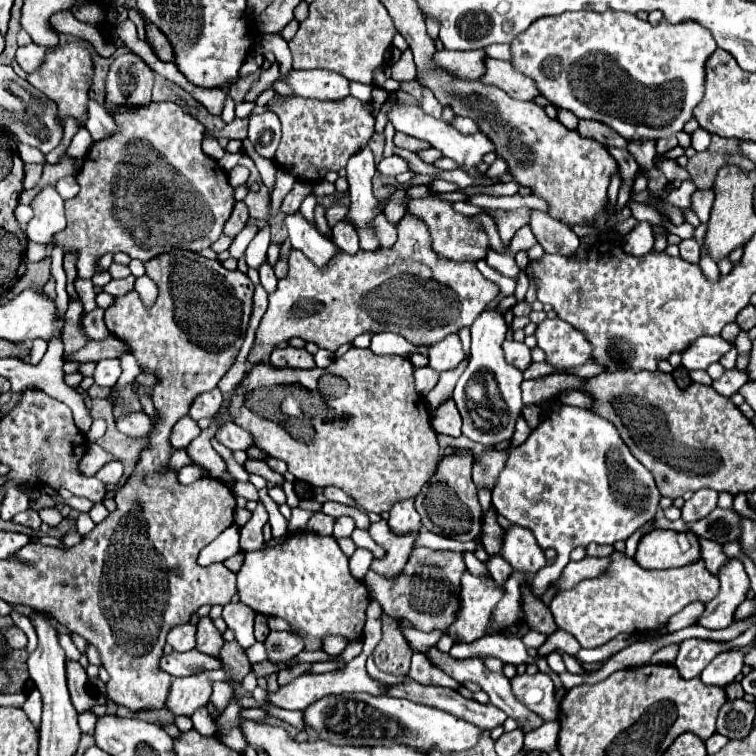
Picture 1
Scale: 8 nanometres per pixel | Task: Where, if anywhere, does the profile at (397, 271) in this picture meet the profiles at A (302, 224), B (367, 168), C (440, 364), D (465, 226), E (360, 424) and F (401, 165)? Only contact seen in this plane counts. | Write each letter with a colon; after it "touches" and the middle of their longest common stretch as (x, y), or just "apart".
A: touches (312, 261)
B: touches (370, 249)
C: touches (443, 338)
D: touches (432, 245)
E: touches (256, 363)
F: apart

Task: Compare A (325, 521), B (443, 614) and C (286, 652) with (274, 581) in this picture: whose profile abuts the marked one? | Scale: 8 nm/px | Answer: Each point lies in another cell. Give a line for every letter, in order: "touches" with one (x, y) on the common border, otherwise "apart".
A: touches (318, 533)
B: touches (367, 589)
C: touches (299, 637)

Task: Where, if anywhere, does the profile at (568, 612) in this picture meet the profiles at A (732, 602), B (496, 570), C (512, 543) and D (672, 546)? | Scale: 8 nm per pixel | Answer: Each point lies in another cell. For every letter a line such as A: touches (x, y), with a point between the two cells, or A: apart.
A: touches (717, 592)
B: apart
C: apart
D: touches (664, 568)

